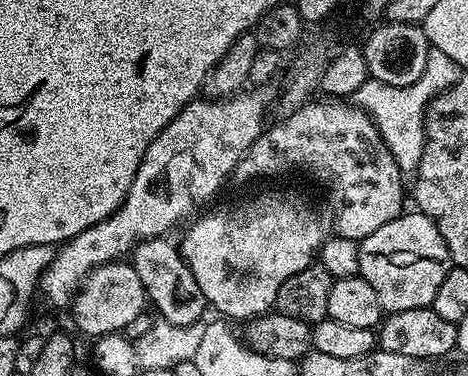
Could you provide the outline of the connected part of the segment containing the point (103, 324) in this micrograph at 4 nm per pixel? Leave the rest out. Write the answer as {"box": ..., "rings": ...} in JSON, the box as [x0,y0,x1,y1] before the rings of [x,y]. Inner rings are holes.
{"box":[71,261,146,336],"rings":[[[131,261],[103,262],[101,266],[94,267],[72,299],[71,310],[76,317],[77,328],[84,334],[101,336],[127,331],[130,320],[134,320],[146,310],[144,288]]]}

